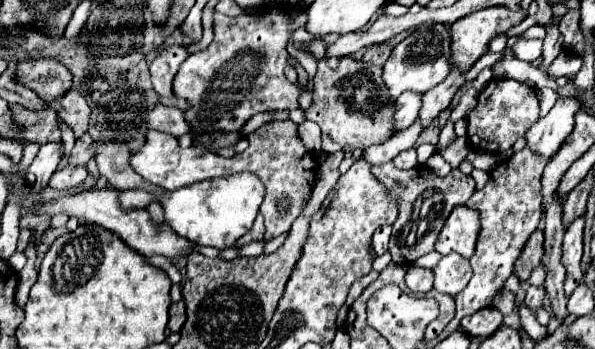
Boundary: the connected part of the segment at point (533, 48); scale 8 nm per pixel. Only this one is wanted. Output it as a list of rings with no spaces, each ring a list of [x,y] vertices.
[[[520,38],[514,46],[512,46],[514,54],[524,60],[524,62],[534,62],[536,58],[540,58],[542,54],[542,40],[524,40]]]

